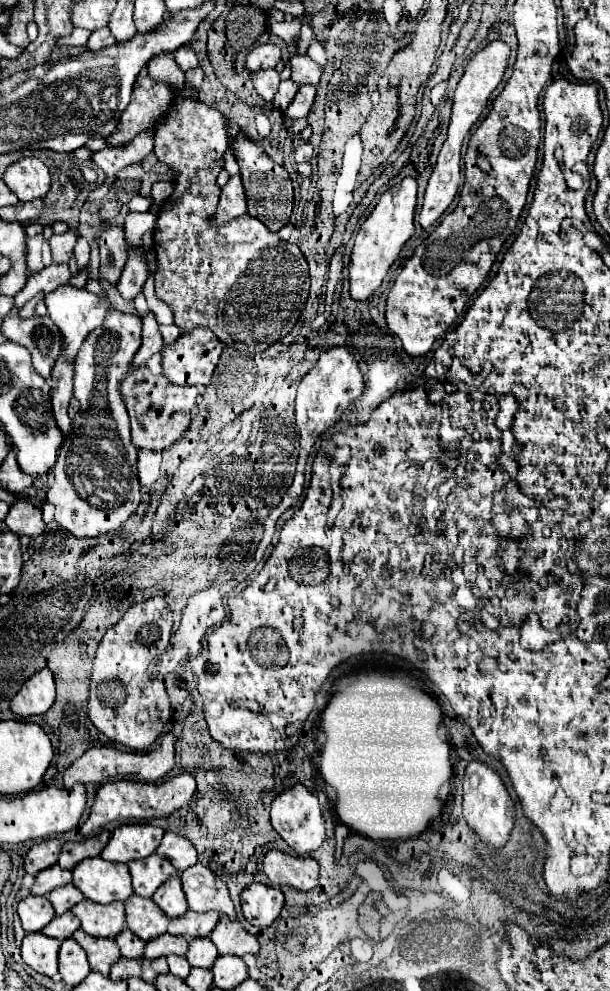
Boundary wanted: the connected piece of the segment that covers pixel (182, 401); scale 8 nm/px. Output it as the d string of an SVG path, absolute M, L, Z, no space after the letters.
M148 367L130 371L120 385L128 415L132 421L132 443L138 449L166 449L170 447L190 425L190 413L198 397L196 387L172 385L162 375L152 375Z

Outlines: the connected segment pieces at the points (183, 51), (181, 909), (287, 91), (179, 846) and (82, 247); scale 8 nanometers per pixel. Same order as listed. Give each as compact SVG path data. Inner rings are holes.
M184 45L184 47L180 47L180 49L176 49L174 51L174 57L176 57L176 63L178 63L178 67L186 73L186 71L190 71L190 69L196 69L198 67L198 59L196 59L196 55L194 55L194 51L192 51L192 47L188 45Z
M168 879L164 885L160 885L156 889L156 893L152 895L152 901L156 901L156 905L170 919L176 919L176 917L180 917L180 915L184 915L188 911L180 879Z
M292 79L282 81L280 87L278 87L278 93L276 93L274 101L272 101L272 105L274 105L276 109L280 109L280 111L286 111L296 93L298 93L298 85L296 85Z
M170 831L164 833L164 839L162 839L160 847L156 849L156 853L160 857L168 859L178 871L184 871L186 867L196 865L196 849L194 849L194 845L188 839L180 837L176 833L170 833Z
M80 235L80 239L76 241L74 253L76 253L76 259L78 259L78 267L88 265L88 259L90 259L90 245L88 245L88 241L86 241L82 235Z

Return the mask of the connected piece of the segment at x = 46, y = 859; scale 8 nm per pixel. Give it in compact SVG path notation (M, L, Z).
M46 839L46 841L40 841L36 843L28 853L26 853L26 859L24 859L24 869L28 875L36 877L42 869L48 869L52 865L58 863L58 857L60 857L60 841L58 839Z

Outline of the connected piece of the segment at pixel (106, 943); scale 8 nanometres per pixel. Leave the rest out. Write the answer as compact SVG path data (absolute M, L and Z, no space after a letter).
M78 929L72 935L72 939L76 939L78 945L86 951L92 971L98 971L102 975L110 975L112 963L116 963L120 959L120 951L118 951L118 947L116 947L116 943L112 939L90 937L82 929Z

